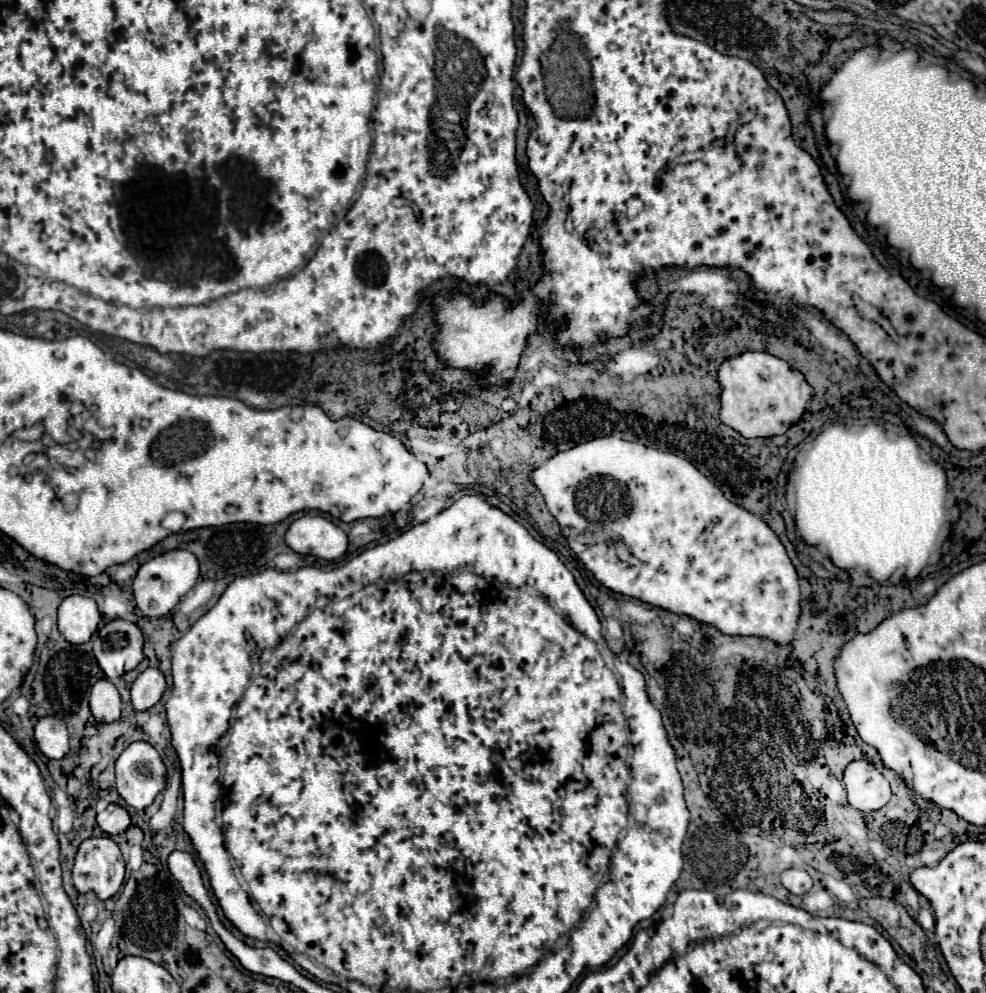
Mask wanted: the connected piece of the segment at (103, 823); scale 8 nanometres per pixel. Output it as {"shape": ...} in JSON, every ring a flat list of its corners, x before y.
{"shape":[[110,804,106,810,102,810,102,812,96,816,96,822,98,822,98,826,100,826,106,834,114,836,114,834,124,832,124,830,130,826,130,814,128,814,122,806]]}

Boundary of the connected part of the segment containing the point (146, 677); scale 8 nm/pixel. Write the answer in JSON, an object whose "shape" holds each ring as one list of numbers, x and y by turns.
{"shape":[[146,668,132,684,130,694,132,694,132,706,136,710,148,710,152,708,160,698,162,692,166,690,166,680,158,668]]}

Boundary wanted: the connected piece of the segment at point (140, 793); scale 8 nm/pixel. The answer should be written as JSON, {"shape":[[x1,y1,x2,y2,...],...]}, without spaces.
{"shape":[[132,742,116,760,116,790,128,806,148,808,166,786,166,768,148,742]]}

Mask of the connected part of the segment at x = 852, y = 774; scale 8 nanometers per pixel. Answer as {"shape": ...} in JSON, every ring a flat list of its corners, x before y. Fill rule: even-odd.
{"shape":[[854,760,844,770,848,804,860,812,880,810,890,800,886,778,866,760]]}

